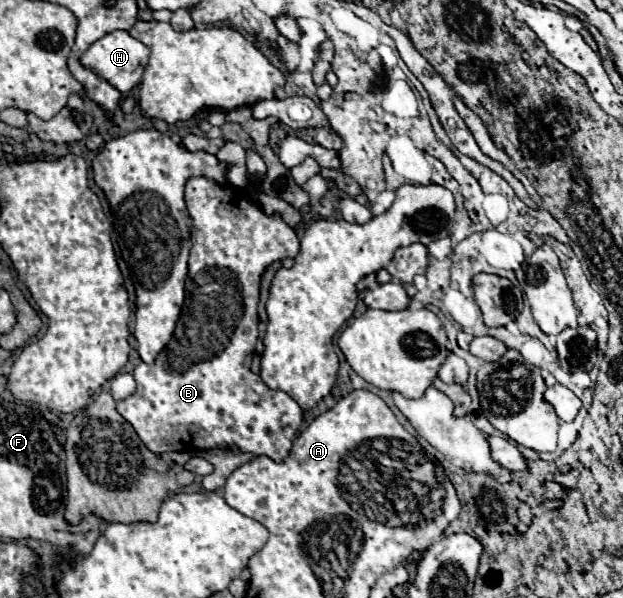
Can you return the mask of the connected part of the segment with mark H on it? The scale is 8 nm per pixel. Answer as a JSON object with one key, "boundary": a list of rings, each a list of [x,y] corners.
{"boundary":[[[113,31],[107,33],[105,37],[101,37],[99,41],[95,41],[81,57],[79,63],[87,69],[91,69],[97,77],[105,79],[109,85],[113,85],[115,89],[119,89],[121,93],[129,93],[139,81],[141,81],[141,73],[145,69],[149,61],[149,49],[133,39],[127,31]]]}

